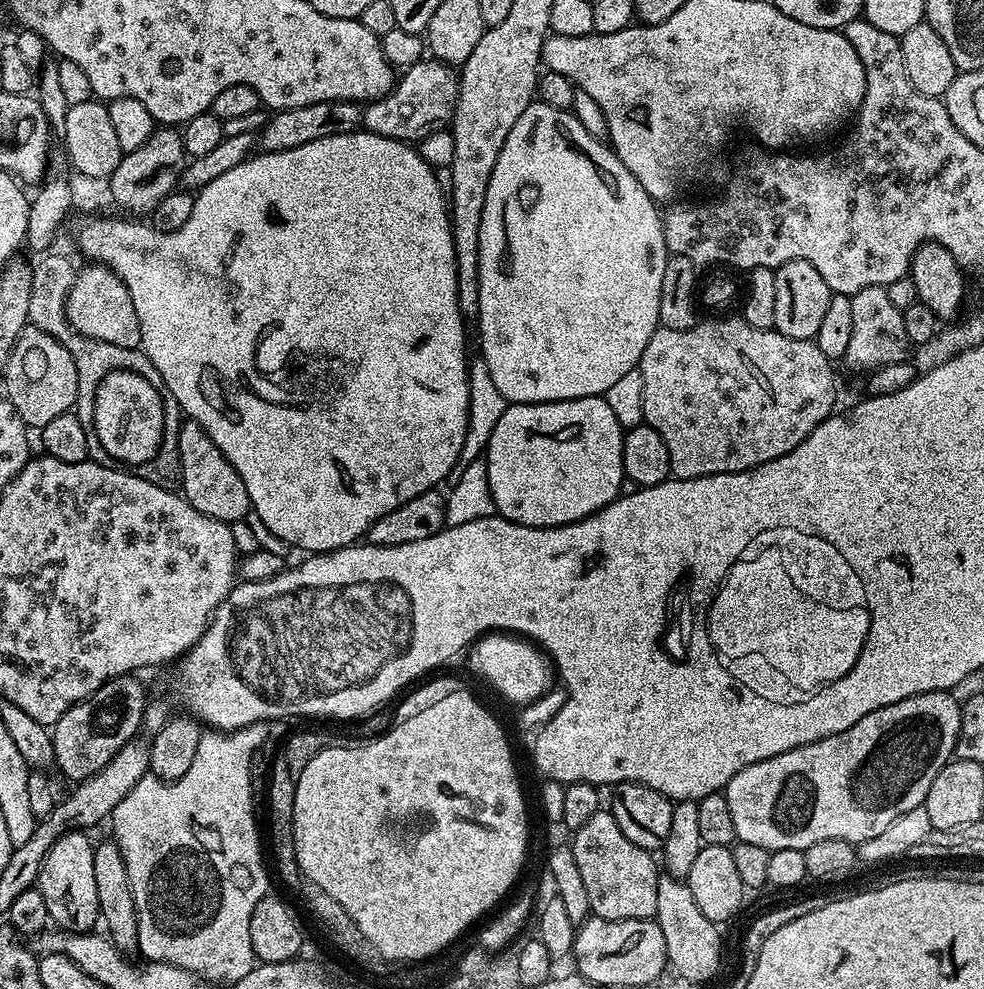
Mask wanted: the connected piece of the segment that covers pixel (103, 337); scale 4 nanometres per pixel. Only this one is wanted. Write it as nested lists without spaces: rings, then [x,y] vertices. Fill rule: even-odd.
[[[93,263],[92,268],[80,268],[76,281],[66,297],[66,311],[72,328],[91,340],[110,342],[123,348],[140,348],[140,323],[134,314],[134,302],[130,302],[130,290],[103,264]]]

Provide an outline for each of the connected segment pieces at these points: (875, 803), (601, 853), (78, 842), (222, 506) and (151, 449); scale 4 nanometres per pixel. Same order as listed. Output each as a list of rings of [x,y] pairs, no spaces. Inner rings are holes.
[[[951,691],[927,692],[910,698],[902,698],[902,702],[894,702],[890,706],[882,706],[882,710],[874,710],[874,714],[866,714],[866,718],[858,718],[850,730],[842,730],[842,734],[830,734],[818,742],[810,742],[798,746],[794,750],[786,750],[786,754],[778,754],[774,758],[766,758],[762,762],[754,762],[754,766],[746,766],[746,770],[738,770],[734,778],[730,778],[727,788],[723,789],[726,802],[730,802],[730,814],[734,817],[734,830],[739,843],[750,846],[762,846],[769,852],[778,850],[803,850],[814,846],[814,842],[826,842],[830,838],[838,838],[846,841],[847,844],[858,846],[877,834],[882,834],[894,818],[902,818],[910,810],[923,805],[926,794],[930,790],[930,782],[942,770],[942,766],[953,759],[956,751],[956,739],[960,737],[960,710],[961,701],[952,697]]]
[[[611,811],[596,812],[594,818],[590,818],[586,826],[579,828],[571,839],[574,862],[578,862],[586,894],[590,894],[592,916],[601,916],[604,920],[650,920],[655,917],[658,910],[658,882],[662,875],[657,857],[642,846],[634,846],[634,842],[630,842],[626,834],[622,834],[622,826],[618,826]]]
[[[83,831],[67,832],[54,846],[40,867],[38,887],[42,898],[46,898],[46,910],[50,910],[50,921],[57,929],[68,934],[88,934],[100,920],[98,890],[94,887],[94,847]]]
[[[185,419],[180,425],[178,434],[178,454],[180,455],[180,479],[179,487],[185,500],[194,506],[206,518],[220,520],[222,523],[232,526],[235,520],[243,521],[252,511],[250,494],[246,494],[246,482],[238,478],[238,470],[226,462],[226,454],[210,442],[210,434],[198,426],[198,422]]]
[[[132,368],[120,369],[118,371],[108,372],[106,378],[99,384],[95,392],[95,432],[96,440],[100,441],[103,449],[106,450],[109,459],[123,465],[141,467],[147,464],[156,456],[160,449],[161,442],[164,440],[164,422],[165,410],[164,399],[161,389],[152,384],[147,375],[136,373]]]

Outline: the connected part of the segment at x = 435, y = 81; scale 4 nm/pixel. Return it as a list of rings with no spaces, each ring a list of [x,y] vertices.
[[[425,58],[419,64],[410,66],[401,76],[404,77],[401,80],[399,77],[393,83],[392,91],[381,100],[363,105],[363,131],[373,132],[382,138],[419,142],[430,134],[447,129],[456,108],[457,73],[435,58]]]

